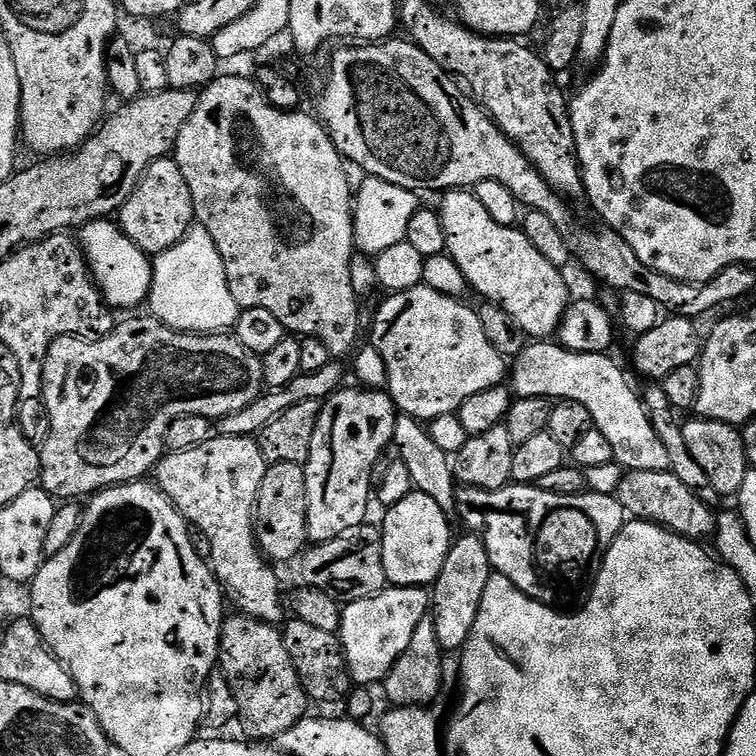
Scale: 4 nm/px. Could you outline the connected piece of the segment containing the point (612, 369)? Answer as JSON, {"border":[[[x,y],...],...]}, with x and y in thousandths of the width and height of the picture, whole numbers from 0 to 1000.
{"border":[[[709,450],[693,460],[690,468],[683,471],[675,484],[675,511],[685,525],[722,525],[729,529],[754,529],[769,532],[780,544],[784,565],[796,570],[807,583],[812,597],[812,611],[827,623],[839,622],[886,622],[886,603],[881,590],[866,573],[858,556],[856,541],[844,519],[839,519],[824,489],[807,474],[803,467],[765,468],[751,464],[738,452]]]}

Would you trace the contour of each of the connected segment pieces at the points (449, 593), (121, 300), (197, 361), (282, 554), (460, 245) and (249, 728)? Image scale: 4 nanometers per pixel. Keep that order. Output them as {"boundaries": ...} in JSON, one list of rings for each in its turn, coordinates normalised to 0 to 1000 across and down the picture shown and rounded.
{"boundaries":[[[[630,706],[614,708],[619,709],[604,708],[597,716],[583,758],[569,778],[569,817],[574,823],[574,839],[589,864],[607,864],[622,844],[627,817],[632,817],[632,807],[640,796],[643,770],[648,770],[653,759],[640,716]]],[[[143,288],[126,291],[104,303],[103,316],[116,340],[116,358],[149,409],[180,407],[194,398],[196,388],[201,384],[202,345],[188,331],[183,331],[172,315],[167,315],[157,295]]],[[[196,415],[187,423],[155,427],[144,444],[78,444],[61,468],[57,504],[63,578],[50,593],[52,639],[79,664],[106,659],[101,656],[116,659],[152,640],[189,636],[220,597],[220,569],[230,553],[262,548],[284,558],[306,545],[325,542],[352,513],[348,475],[325,463],[311,443],[233,439]]],[[[356,614],[352,632],[347,632],[347,648],[341,648],[339,717],[344,722],[344,729],[360,743],[386,739],[390,742],[403,729],[409,712],[405,627],[401,614]]],[[[594,251],[586,255],[585,263],[587,265],[579,271],[582,282],[582,292],[585,294],[585,304],[590,304],[590,315],[593,316],[593,325],[590,333],[598,340],[601,347],[606,349],[606,354],[611,357],[615,364],[615,370],[619,374],[620,382],[624,386],[630,385],[632,390],[640,392],[639,394],[647,402],[661,402],[664,410],[669,410],[669,415],[676,415],[679,421],[685,425],[685,431],[690,431],[690,437],[701,447],[730,447],[737,443],[741,427],[746,419],[746,411],[751,407],[754,401],[754,390],[751,392],[751,376],[746,372],[747,361],[742,356],[734,354],[728,347],[722,347],[722,341],[717,341],[717,336],[712,336],[712,331],[706,331],[706,325],[701,325],[701,315],[696,315],[696,310],[683,299],[671,302],[659,294],[653,294],[653,288],[648,288],[648,283],[643,283],[638,267],[632,267],[628,253],[624,251]]],[[[321,812],[311,813],[303,813],[298,819],[296,831],[291,835],[288,884],[310,918],[315,958],[323,962],[323,968],[328,972],[324,975],[333,981],[360,981],[384,960],[409,946],[410,922],[389,886],[389,876],[384,876],[384,865],[378,865],[374,835],[364,825],[353,825]]]]}

